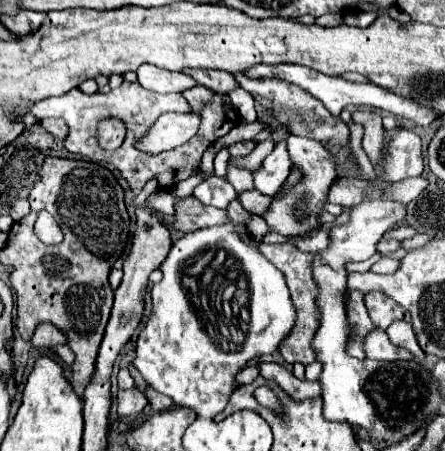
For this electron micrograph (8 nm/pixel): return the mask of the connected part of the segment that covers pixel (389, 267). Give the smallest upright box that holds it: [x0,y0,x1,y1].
[371,258,399,274]

